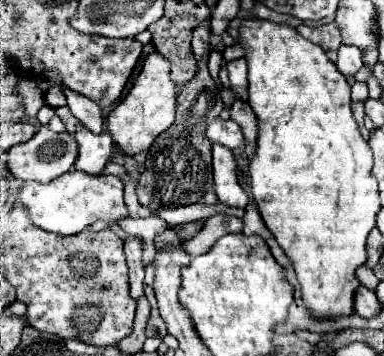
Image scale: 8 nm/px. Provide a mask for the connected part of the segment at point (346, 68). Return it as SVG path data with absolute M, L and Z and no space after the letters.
M341 46L339 58L337 58L337 70L343 76L355 76L363 66L363 52L355 46Z

